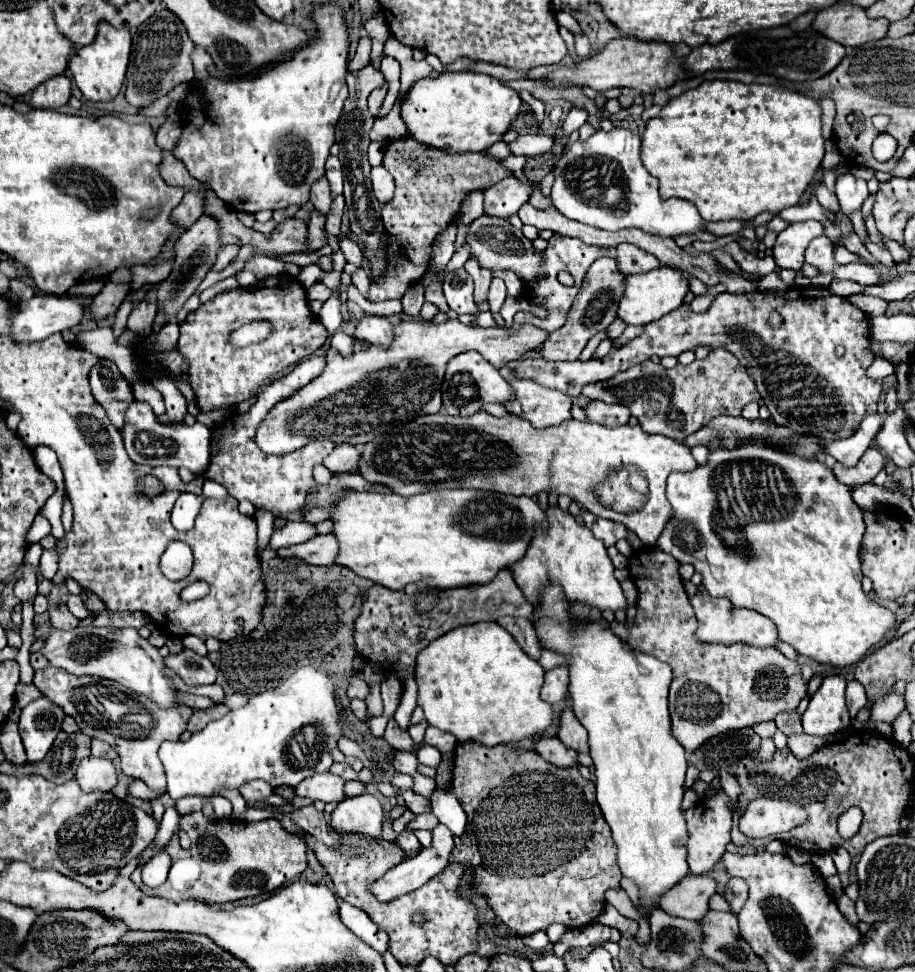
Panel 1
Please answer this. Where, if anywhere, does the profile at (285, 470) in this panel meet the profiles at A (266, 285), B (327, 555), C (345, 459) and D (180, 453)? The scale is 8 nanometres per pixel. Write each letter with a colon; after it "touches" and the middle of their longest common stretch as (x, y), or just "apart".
A: touches (305, 358)
B: apart
C: touches (328, 453)
D: touches (209, 453)

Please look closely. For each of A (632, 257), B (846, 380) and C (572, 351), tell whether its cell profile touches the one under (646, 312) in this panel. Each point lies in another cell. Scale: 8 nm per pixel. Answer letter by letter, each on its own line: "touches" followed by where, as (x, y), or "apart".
A: touches (643, 272)
B: touches (663, 316)
C: touches (620, 297)

